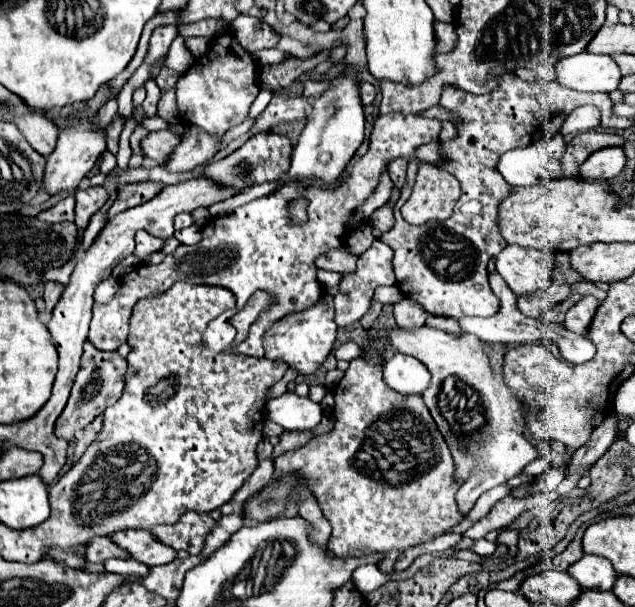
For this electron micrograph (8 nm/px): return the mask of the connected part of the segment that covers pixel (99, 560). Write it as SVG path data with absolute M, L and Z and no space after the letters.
M93 538L87 544L87 560L93 564L103 564L107 558L129 558L123 548L119 548L111 538Z

